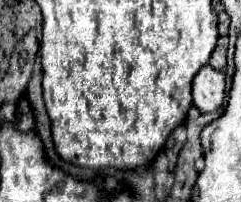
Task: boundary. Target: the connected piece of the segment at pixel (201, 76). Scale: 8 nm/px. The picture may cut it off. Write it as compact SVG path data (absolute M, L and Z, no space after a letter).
M205 65L193 79L193 103L201 113L219 109L225 97L225 73Z

